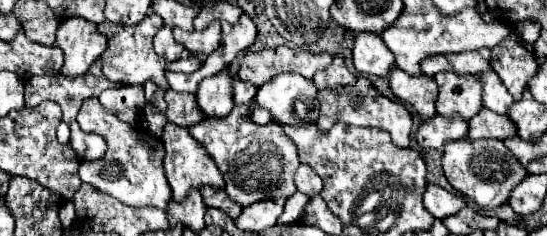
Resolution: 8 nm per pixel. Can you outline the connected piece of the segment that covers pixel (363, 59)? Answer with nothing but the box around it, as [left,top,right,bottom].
[354,32,396,78]

